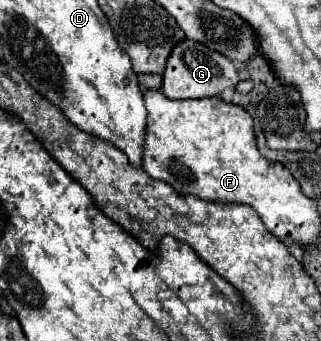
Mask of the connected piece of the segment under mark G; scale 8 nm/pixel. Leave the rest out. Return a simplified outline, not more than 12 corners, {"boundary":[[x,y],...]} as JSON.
{"boundary":[[183,41],[167,61],[169,99],[217,97],[237,87],[233,63]]}

